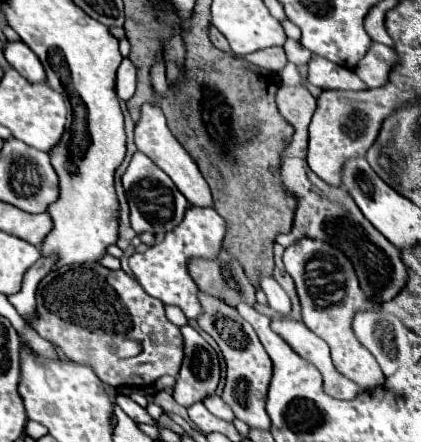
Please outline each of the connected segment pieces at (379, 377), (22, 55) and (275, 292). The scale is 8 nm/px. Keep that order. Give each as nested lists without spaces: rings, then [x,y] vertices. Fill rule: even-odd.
[[[303,239],[293,243],[283,253],[283,263],[287,273],[295,281],[297,297],[301,303],[301,315],[303,323],[321,339],[325,339],[331,347],[331,359],[335,369],[355,381],[359,387],[379,387],[385,383],[385,377],[373,359],[373,355],[355,339],[355,333],[351,329],[351,317],[359,309],[369,307],[369,299],[363,295],[359,287],[359,279],[355,275],[355,269],[351,261],[339,251],[337,247],[317,241],[317,239]]]
[[[7,41],[3,45],[3,55],[9,61],[9,65],[15,67],[25,79],[31,79],[33,83],[45,81],[43,65],[39,63],[37,55],[23,41]]]
[[[261,275],[259,285],[261,285],[261,289],[265,291],[269,305],[271,305],[275,311],[279,311],[279,313],[283,313],[283,315],[287,315],[287,313],[291,311],[291,301],[289,301],[287,293],[281,289],[281,285],[279,285],[273,277]]]

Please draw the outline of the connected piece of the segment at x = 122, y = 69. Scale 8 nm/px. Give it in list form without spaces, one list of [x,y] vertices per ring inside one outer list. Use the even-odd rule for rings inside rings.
[[[123,59],[123,63],[117,69],[117,79],[115,79],[115,91],[117,97],[123,101],[129,101],[135,93],[135,83],[137,83],[137,69],[129,59]]]

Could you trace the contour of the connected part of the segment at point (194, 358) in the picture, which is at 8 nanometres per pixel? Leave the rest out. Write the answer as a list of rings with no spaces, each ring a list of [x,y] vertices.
[[[181,327],[185,341],[185,359],[175,383],[175,401],[183,407],[191,407],[197,401],[213,395],[219,385],[219,357],[213,347],[191,327]]]

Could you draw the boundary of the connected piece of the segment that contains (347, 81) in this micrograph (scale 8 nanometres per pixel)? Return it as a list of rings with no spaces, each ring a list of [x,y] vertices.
[[[311,57],[309,63],[309,83],[317,85],[319,89],[327,91],[327,89],[351,89],[351,91],[361,91],[367,89],[367,85],[349,69],[343,69],[335,63],[331,63],[329,59]]]

